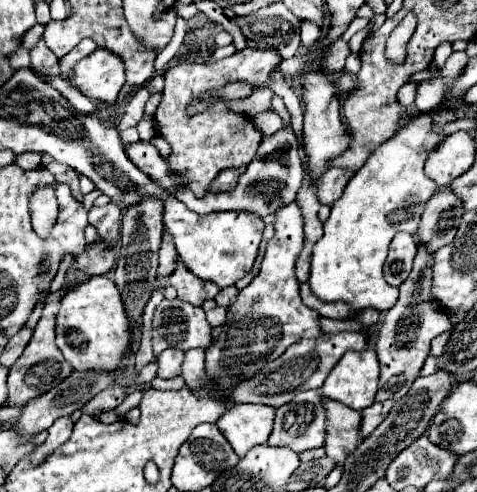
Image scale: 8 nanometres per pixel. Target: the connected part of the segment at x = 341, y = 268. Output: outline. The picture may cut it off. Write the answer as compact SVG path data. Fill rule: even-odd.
M447 107L413 117L389 141L373 149L365 165L351 177L343 195L333 203L331 215L325 221L325 235L313 249L309 287L319 299L345 301L355 309L375 307L379 311L387 311L397 303L399 291L383 279L387 249L395 233L407 231L415 235L425 203L439 191L425 177L423 167L425 157L447 137L433 131L433 123L447 125L451 121L457 121L457 115Z

